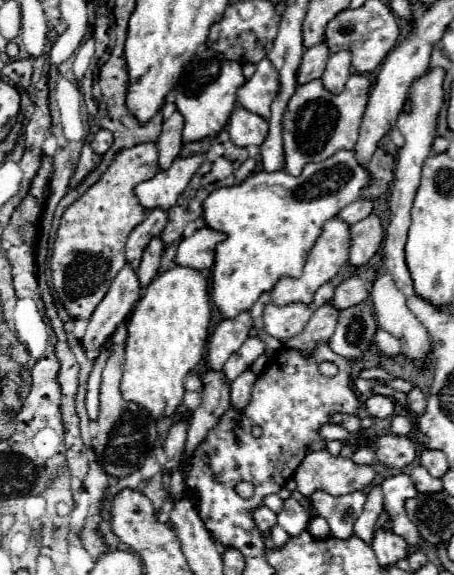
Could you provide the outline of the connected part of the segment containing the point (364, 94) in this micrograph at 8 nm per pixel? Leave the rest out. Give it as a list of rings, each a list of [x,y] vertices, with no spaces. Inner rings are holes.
[[[356,73],[346,81],[346,87],[344,87],[344,91],[340,95],[328,93],[322,87],[320,79],[310,81],[308,85],[300,85],[294,91],[294,95],[290,97],[290,101],[286,105],[286,111],[284,111],[284,119],[282,119],[284,171],[296,175],[296,173],[302,173],[306,163],[312,163],[312,161],[320,163],[320,161],[332,157],[340,149],[344,149],[344,151],[354,149],[356,139],[358,139],[358,129],[360,129],[360,123],[362,123],[362,115],[364,115],[364,109],[366,109],[366,103],[368,103],[368,87],[370,87],[370,81],[366,77],[362,77],[362,75],[356,75]]]

